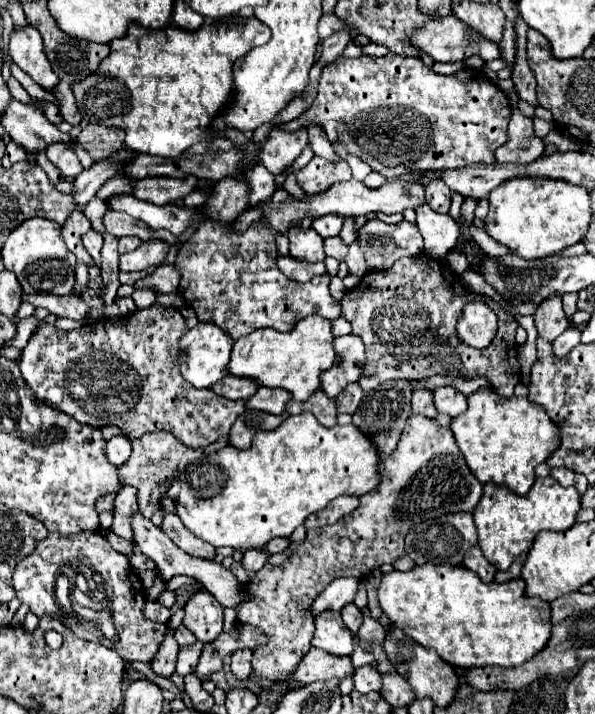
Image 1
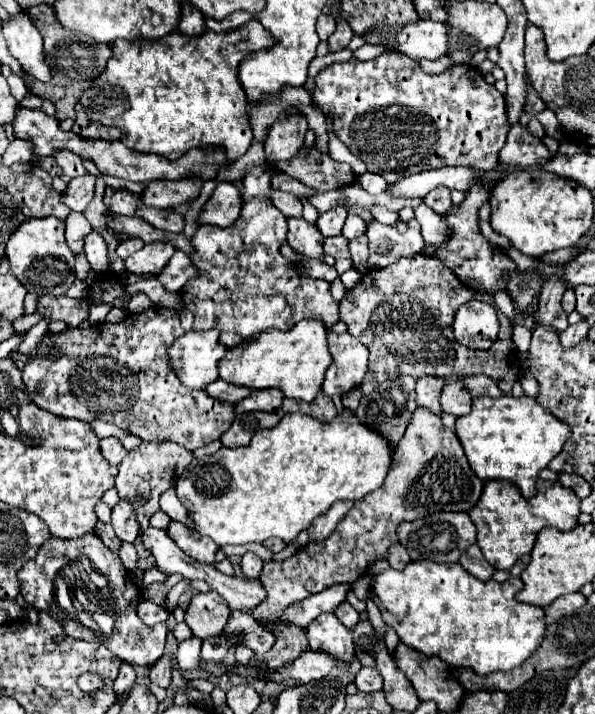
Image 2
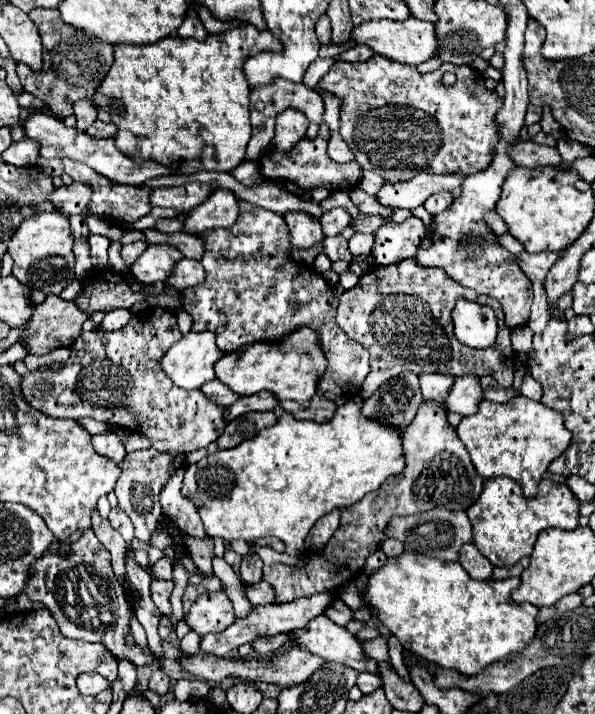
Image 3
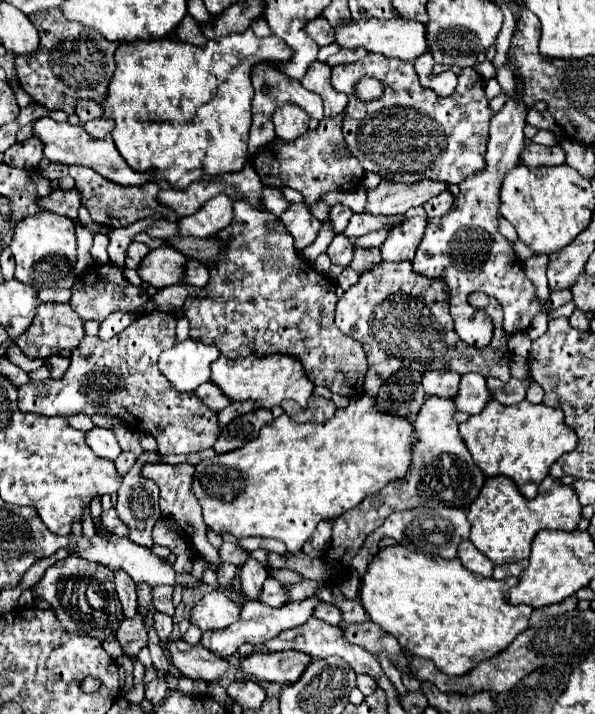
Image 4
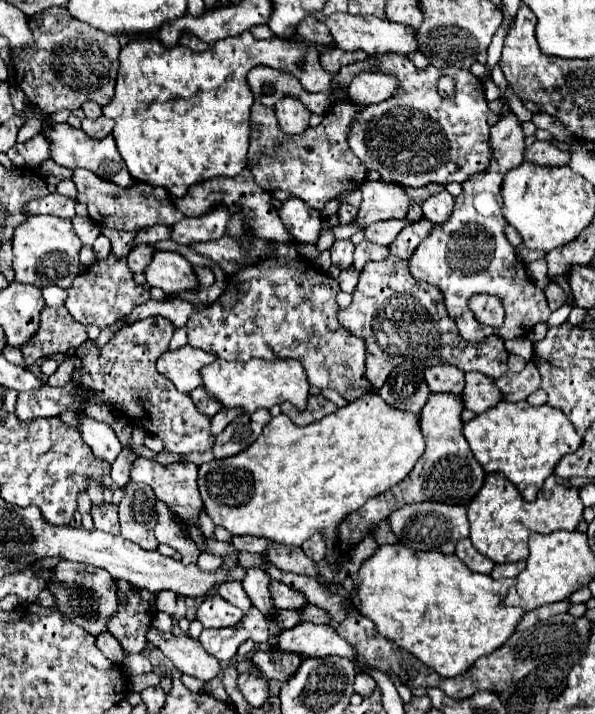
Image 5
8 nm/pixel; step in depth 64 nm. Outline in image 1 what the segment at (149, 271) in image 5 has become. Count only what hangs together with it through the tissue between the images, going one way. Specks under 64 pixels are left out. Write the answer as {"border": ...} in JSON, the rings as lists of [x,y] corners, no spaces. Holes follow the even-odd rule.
{"border":[[[162,240],[142,242],[140,248],[136,248],[134,252],[120,256],[120,270],[136,272],[136,270],[146,270],[150,266],[156,268],[164,262],[168,250],[170,250],[170,244],[162,242]]]}

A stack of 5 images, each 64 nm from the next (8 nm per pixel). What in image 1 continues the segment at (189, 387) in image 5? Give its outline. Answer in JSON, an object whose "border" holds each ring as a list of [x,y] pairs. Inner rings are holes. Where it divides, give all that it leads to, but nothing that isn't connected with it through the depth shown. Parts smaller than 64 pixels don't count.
{"border":[[[198,324],[188,330],[178,344],[182,352],[178,356],[180,374],[194,388],[210,388],[214,382],[226,376],[226,360],[230,360],[230,348],[234,346],[234,342],[230,340],[230,336],[226,336],[226,332],[222,332],[222,328],[218,328],[216,324]]]}

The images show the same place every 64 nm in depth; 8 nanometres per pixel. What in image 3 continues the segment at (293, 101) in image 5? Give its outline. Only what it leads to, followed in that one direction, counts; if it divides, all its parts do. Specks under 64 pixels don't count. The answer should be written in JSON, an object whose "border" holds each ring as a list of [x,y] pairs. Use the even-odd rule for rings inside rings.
{"border":[[[294,108],[280,112],[276,116],[276,136],[272,140],[272,146],[282,152],[290,150],[298,140],[304,138],[306,128],[308,128],[308,118],[302,112]]]}

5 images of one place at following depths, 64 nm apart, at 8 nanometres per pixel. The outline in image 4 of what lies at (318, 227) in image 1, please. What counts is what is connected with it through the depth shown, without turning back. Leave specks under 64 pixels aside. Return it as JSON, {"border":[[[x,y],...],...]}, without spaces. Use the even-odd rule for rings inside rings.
{"border":[[[338,204],[338,206],[332,208],[330,216],[332,216],[332,228],[334,228],[336,234],[340,234],[340,232],[348,226],[352,214],[354,214],[354,212],[352,212],[348,206],[342,206],[342,204]]]}

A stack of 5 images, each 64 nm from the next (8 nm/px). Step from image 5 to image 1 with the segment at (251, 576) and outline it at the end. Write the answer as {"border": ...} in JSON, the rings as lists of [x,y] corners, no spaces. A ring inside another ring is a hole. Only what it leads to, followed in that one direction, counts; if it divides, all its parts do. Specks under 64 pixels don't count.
{"border":[[[246,550],[244,552],[244,558],[242,558],[242,566],[248,570],[248,572],[258,572],[268,560],[268,552],[260,552],[260,550]]]}

